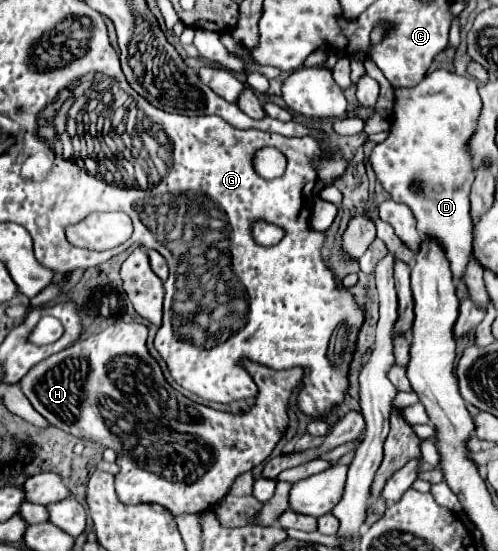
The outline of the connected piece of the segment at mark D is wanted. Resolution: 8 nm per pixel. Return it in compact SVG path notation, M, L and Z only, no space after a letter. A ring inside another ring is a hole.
M436 69L418 87L396 89L390 137L378 143L370 155L372 169L390 197L412 209L422 235L436 237L442 243L460 299L468 297L462 277L472 251L468 193L474 173L468 139L476 131L480 107L478 83L472 77Z

